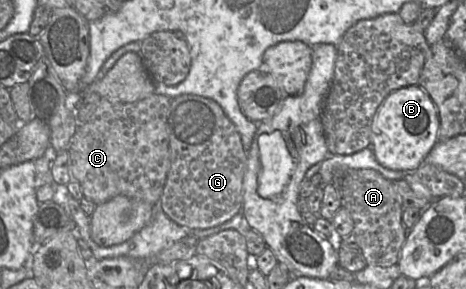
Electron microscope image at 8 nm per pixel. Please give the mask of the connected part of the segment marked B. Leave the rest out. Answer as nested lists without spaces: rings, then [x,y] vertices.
[[[412,85],[391,92],[378,107],[372,122],[371,148],[378,162],[395,171],[414,171],[438,142],[439,117],[429,95]]]

